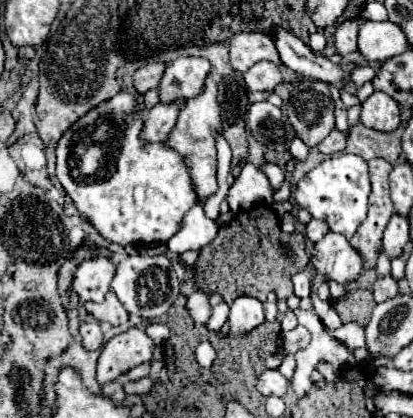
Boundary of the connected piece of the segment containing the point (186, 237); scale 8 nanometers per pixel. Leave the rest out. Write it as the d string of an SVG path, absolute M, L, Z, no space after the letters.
M197 201L197 204L185 214L183 218L183 228L167 242L167 248L173 254L183 254L187 250L201 250L207 246L215 236L217 236L217 224L203 214L203 202Z

